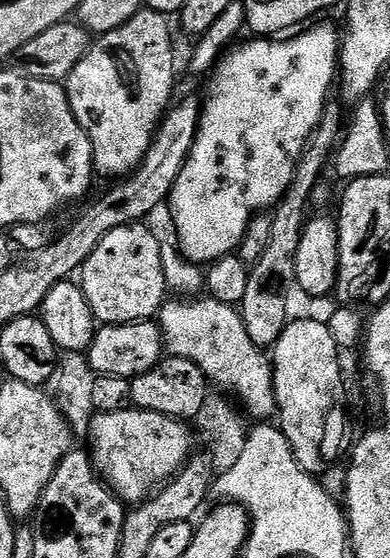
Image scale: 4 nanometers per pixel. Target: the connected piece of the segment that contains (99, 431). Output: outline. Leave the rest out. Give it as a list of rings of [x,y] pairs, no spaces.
[[[128,406],[116,412],[95,412],[85,440],[91,443],[89,455],[106,485],[127,506],[138,506],[160,486],[167,483],[193,455],[191,432],[186,423],[174,416],[147,412],[143,408]]]

